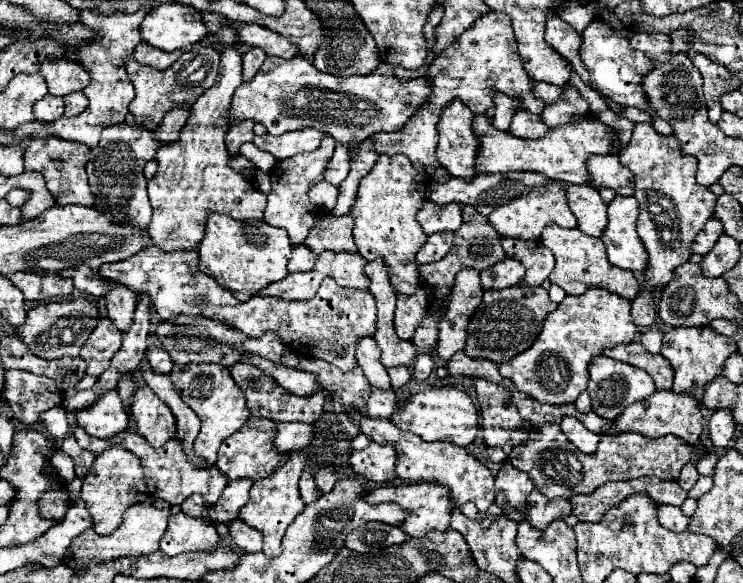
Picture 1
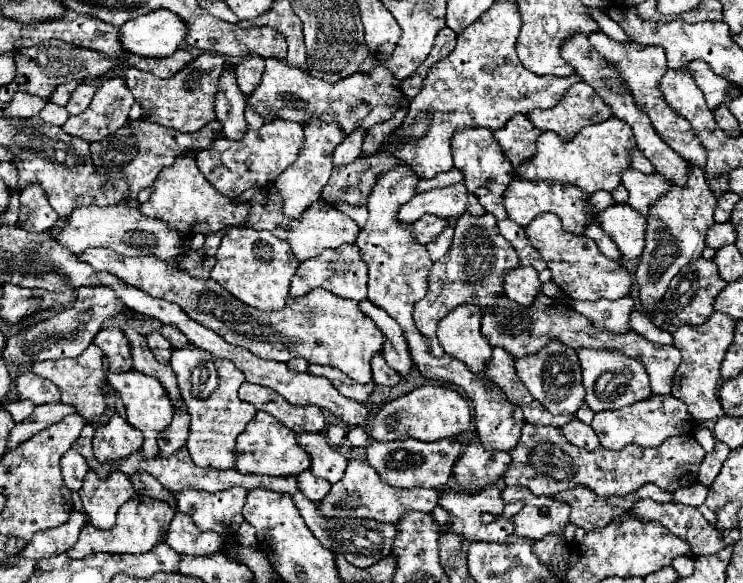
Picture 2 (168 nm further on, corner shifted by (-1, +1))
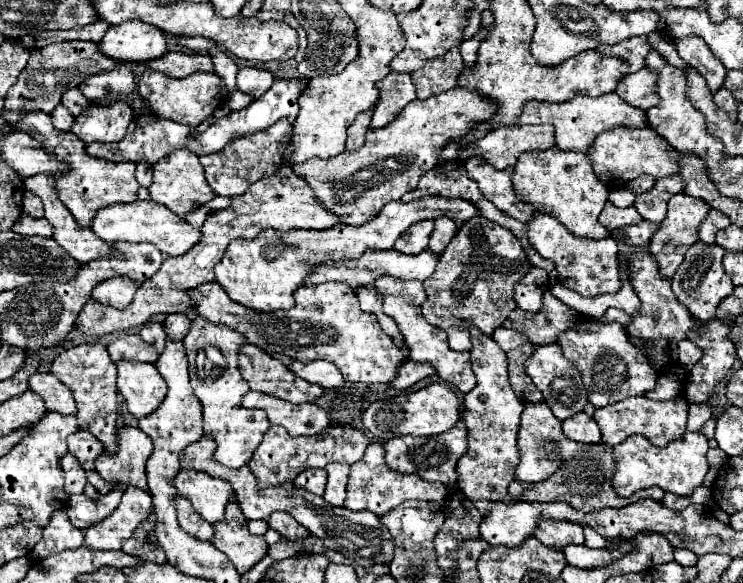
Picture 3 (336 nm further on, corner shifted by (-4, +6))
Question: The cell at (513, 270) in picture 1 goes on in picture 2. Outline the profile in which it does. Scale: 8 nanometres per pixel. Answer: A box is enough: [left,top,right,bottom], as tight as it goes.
[505,265,541,305]

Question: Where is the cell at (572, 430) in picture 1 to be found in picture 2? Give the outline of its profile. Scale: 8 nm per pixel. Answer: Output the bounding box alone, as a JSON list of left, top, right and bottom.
[561,419,599,451]

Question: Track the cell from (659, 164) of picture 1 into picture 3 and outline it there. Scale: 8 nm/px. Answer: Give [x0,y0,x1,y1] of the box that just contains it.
[650,194,708,278]

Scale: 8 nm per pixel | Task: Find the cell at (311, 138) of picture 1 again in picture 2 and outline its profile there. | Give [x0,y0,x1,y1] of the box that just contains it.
[197,119,305,197]

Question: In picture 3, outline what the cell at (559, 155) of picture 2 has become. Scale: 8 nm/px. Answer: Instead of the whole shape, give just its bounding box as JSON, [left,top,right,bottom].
[588,128,680,190]

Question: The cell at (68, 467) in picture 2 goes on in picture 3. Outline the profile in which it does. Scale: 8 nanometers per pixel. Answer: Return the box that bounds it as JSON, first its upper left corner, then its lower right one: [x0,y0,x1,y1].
[60,454,86,494]

